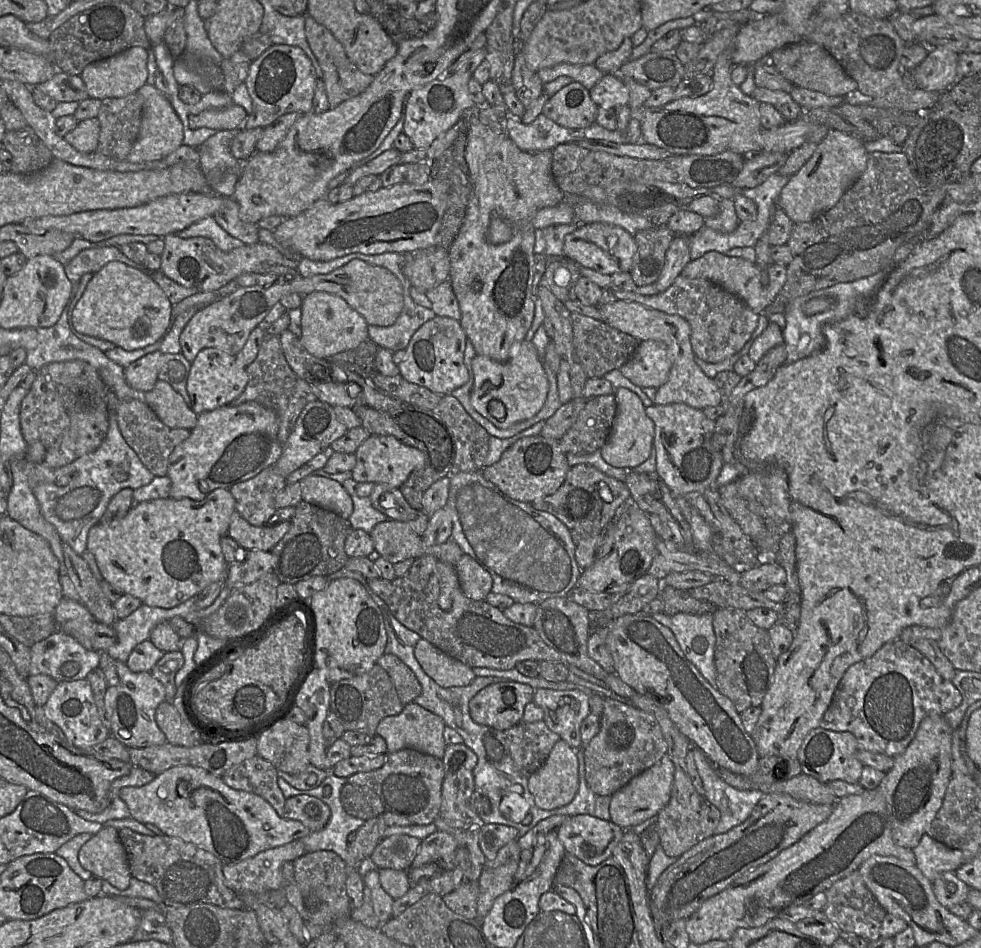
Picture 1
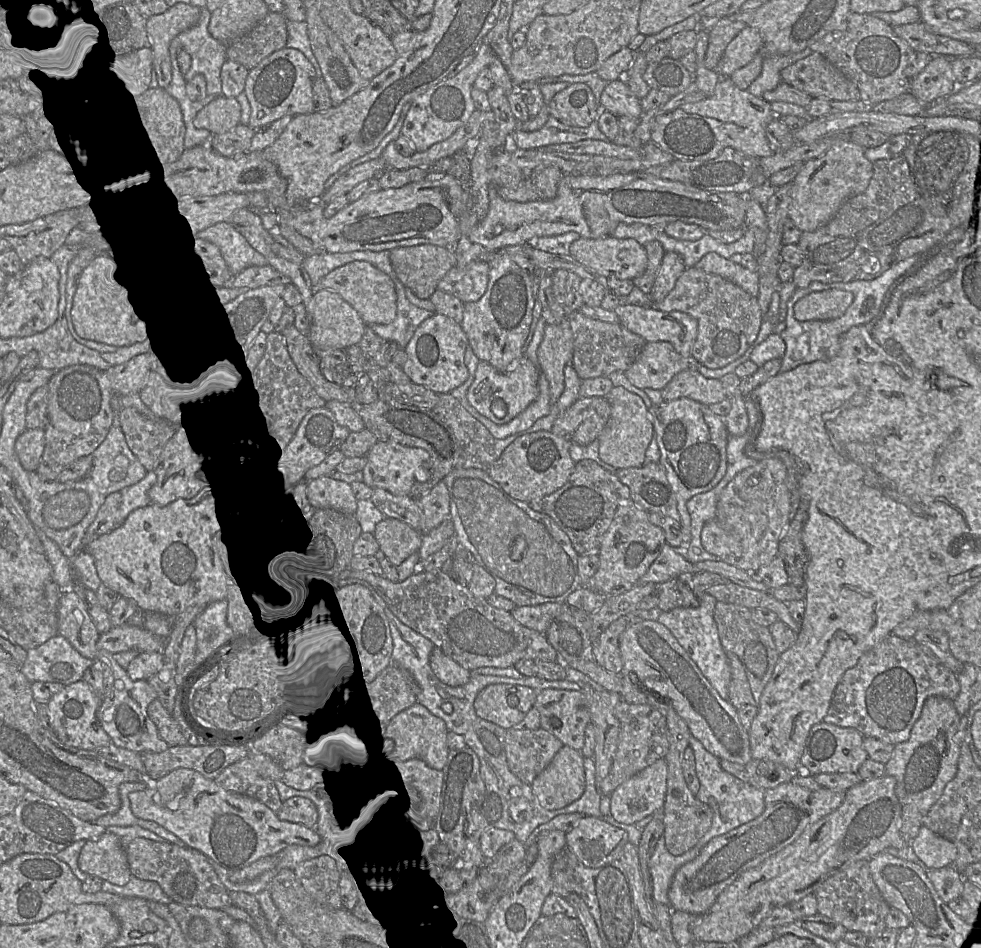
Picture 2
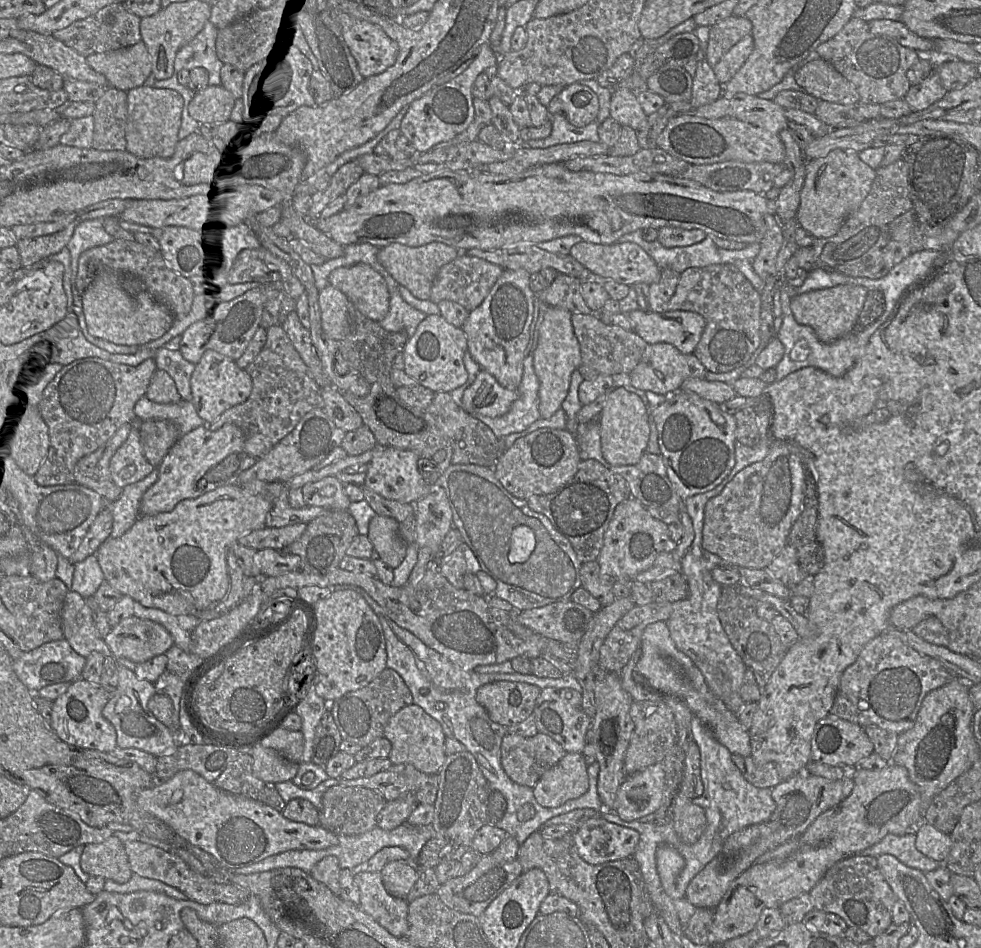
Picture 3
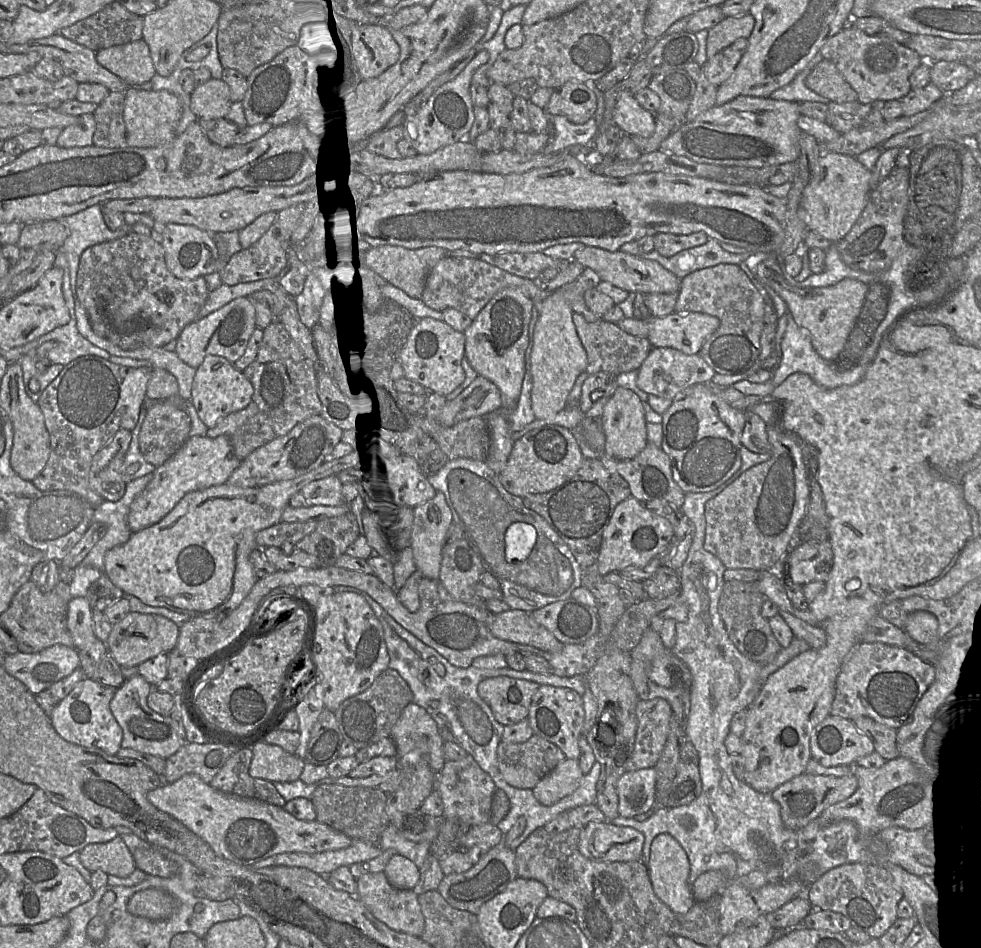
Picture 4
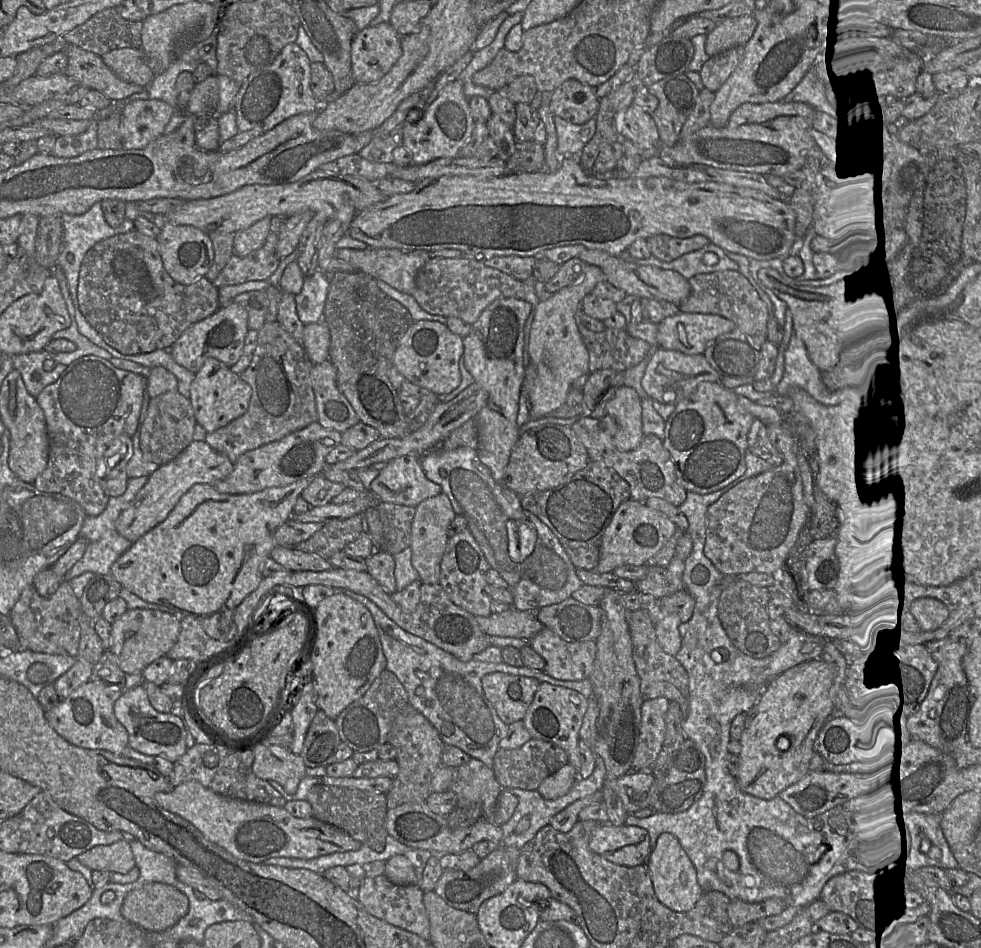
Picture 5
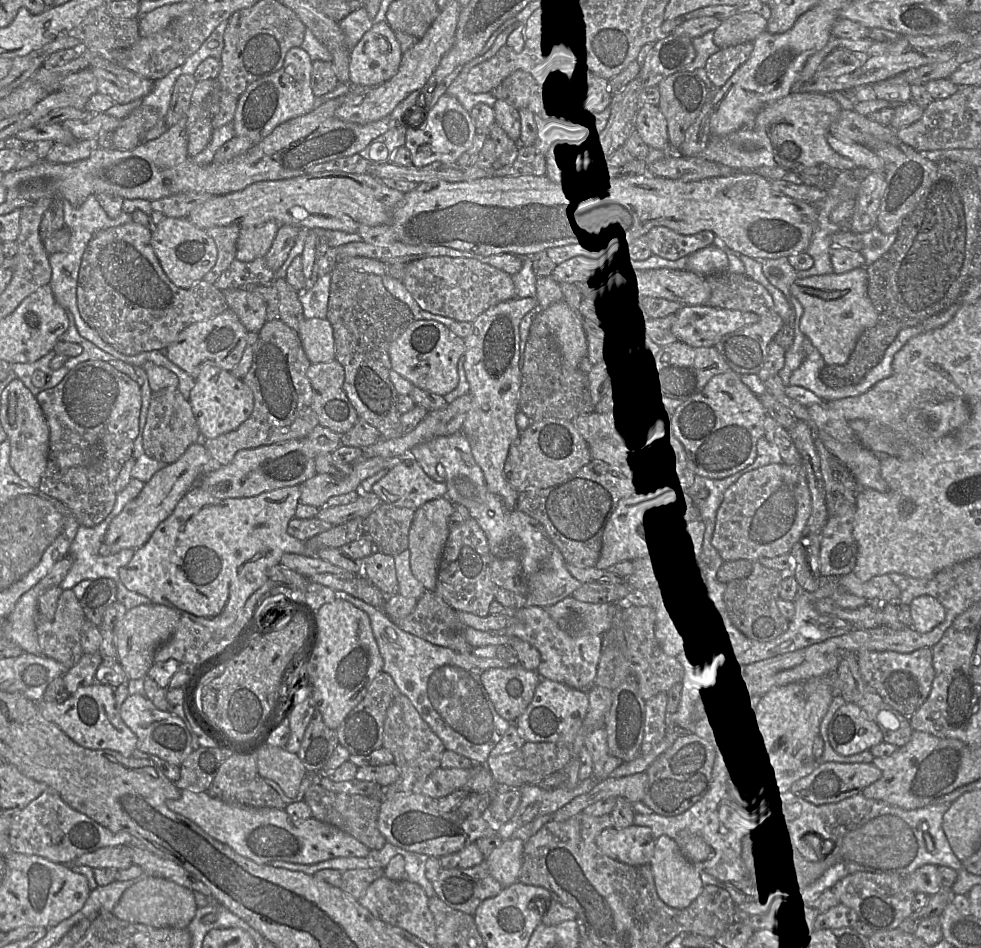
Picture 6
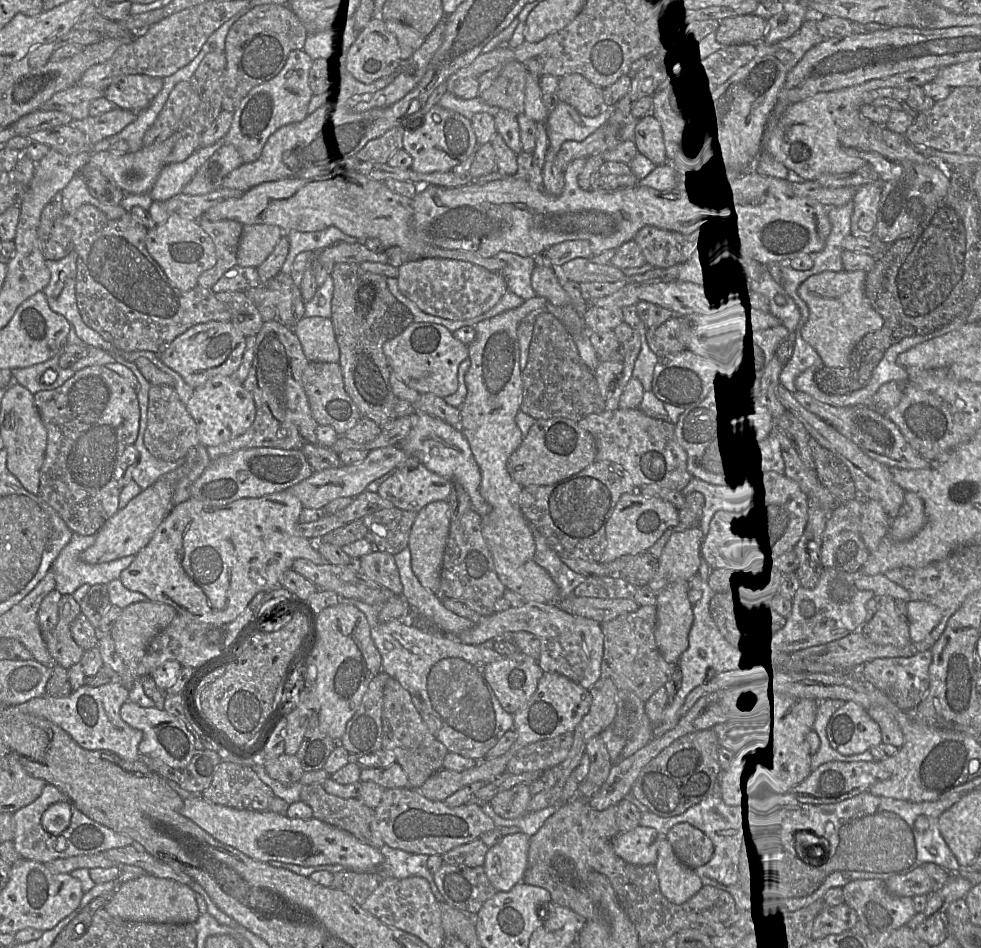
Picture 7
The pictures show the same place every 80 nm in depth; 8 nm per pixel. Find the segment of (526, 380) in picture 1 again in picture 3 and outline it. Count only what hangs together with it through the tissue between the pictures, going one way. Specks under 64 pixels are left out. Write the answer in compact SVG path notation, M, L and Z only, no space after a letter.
M481 369L475 381L464 391L460 407L469 414L477 413L496 418L506 414L517 398L517 390L502 387L490 373Z

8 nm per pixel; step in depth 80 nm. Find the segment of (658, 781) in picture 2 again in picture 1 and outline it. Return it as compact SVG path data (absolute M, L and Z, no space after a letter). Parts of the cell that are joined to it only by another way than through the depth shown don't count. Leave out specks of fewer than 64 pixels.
M667 753L652 767L632 778L610 796L610 821L622 829L631 829L658 813L669 802L674 778L674 764Z

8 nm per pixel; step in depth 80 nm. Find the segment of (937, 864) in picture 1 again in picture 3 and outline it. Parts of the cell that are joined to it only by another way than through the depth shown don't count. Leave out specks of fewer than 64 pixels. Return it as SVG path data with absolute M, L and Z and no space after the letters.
M923 822L917 828L915 845L928 858L944 863L951 851L952 839L949 834Z

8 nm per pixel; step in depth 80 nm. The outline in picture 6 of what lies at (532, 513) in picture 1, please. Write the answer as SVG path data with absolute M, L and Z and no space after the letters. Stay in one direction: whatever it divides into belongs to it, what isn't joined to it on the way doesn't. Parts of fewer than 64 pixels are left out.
M461 432L435 437L412 448L409 456L436 482L447 486L446 497L453 504L465 506L484 531L492 557L519 555L527 582L524 606L551 607L581 587L566 567L566 562L548 537L544 527L517 508L508 508L500 497L488 490L484 474L475 462L470 444Z

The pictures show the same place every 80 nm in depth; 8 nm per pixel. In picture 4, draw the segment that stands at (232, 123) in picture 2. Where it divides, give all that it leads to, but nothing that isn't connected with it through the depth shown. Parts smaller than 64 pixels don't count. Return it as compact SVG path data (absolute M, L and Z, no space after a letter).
M211 78L195 87L190 98L190 109L198 119L226 118L231 102L229 86L220 78Z

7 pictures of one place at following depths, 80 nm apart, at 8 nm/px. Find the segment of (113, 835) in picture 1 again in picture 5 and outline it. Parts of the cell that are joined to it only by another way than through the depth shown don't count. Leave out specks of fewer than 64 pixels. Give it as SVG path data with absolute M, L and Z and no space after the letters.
M122 839L110 845L98 845L76 857L91 870L105 870L127 874L135 866L135 859L129 843Z

